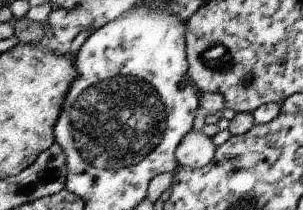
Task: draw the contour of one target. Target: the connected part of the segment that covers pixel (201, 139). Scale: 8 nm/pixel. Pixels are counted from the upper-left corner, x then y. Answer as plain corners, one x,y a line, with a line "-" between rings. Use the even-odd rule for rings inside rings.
190,130
176,148
176,159
181,167
188,169
204,168
212,162
216,154
216,145
212,138
202,131

